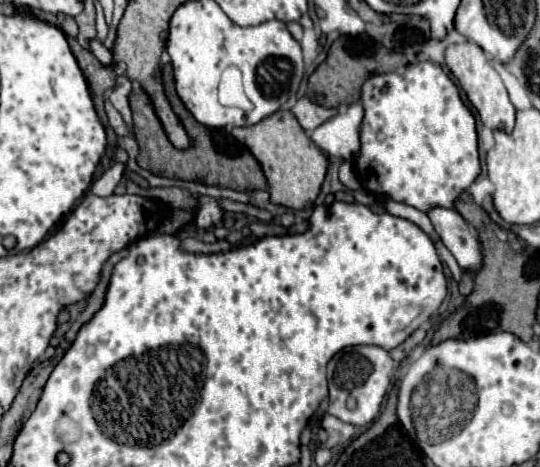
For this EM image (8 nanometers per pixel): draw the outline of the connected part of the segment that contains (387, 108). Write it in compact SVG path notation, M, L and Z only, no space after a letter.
M421 61L415 65L407 65L401 75L371 75L361 87L361 105L365 111L359 127L361 149L353 159L359 181L371 193L411 205L423 213L439 205L453 209L455 199L459 199L459 195L479 177L481 161L477 149L475 115L463 103L457 85L443 71L443 67L435 61Z

